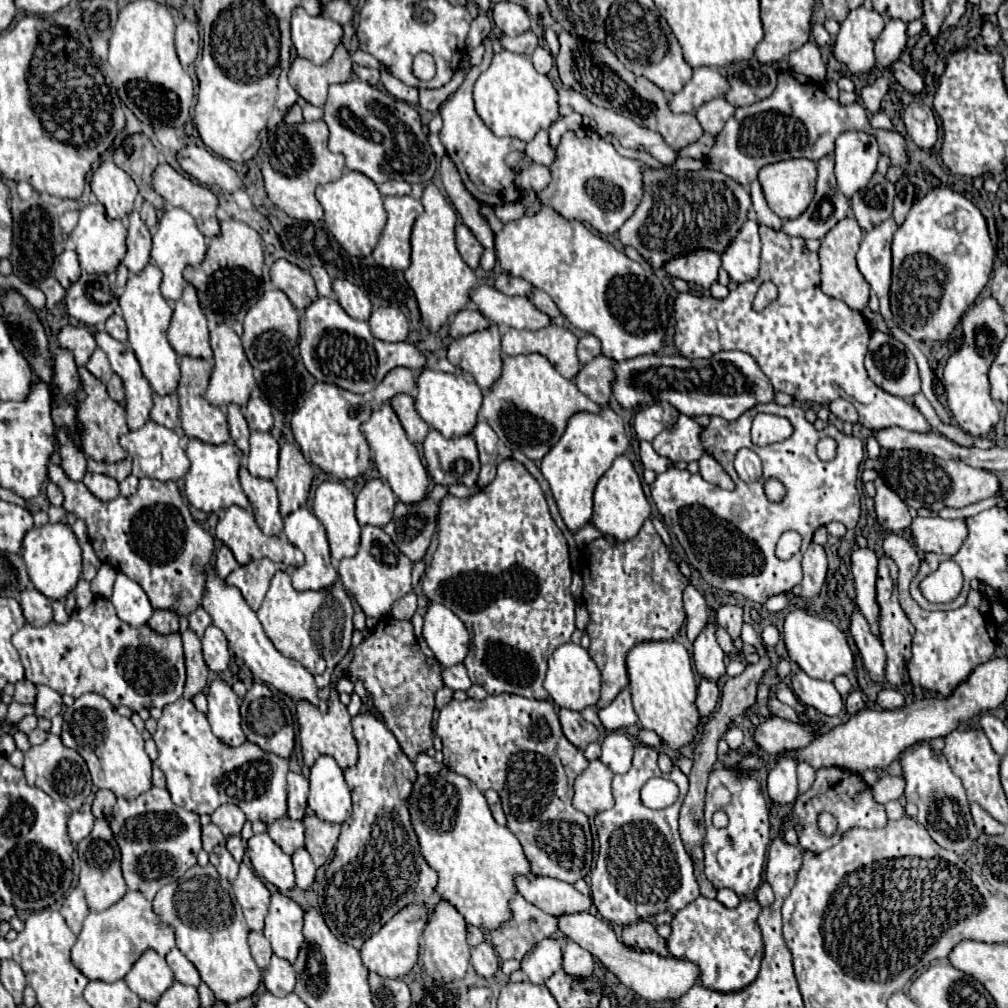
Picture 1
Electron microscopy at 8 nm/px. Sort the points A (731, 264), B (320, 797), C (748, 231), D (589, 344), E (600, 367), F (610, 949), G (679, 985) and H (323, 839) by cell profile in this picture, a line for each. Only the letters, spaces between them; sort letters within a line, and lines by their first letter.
A C
B
D
E
F G
H

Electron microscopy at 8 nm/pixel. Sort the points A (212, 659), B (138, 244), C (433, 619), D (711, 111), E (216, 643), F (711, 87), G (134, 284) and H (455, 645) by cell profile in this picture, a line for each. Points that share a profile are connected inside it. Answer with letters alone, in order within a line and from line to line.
A E
B
C H
D
F
G

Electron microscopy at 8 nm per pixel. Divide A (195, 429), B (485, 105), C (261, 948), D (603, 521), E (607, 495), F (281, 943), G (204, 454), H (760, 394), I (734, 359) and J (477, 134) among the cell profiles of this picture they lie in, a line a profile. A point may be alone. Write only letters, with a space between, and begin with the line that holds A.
A
B
C
D E
F
G
H I
J

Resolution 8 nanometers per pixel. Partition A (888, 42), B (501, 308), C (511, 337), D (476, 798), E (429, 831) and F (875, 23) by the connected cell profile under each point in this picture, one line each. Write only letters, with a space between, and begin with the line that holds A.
A
B
C
D E
F

